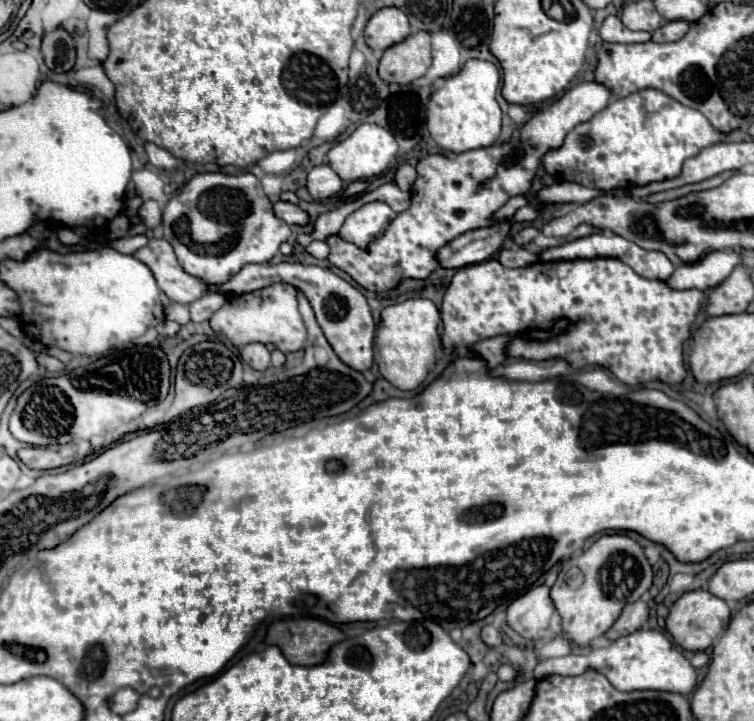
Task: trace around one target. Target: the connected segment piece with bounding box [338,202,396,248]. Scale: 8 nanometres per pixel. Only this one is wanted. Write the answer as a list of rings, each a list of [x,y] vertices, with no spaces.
[[[368,202],[344,220],[338,234],[344,240],[364,248],[372,238],[380,236],[388,228],[394,216],[396,214],[386,202]]]

